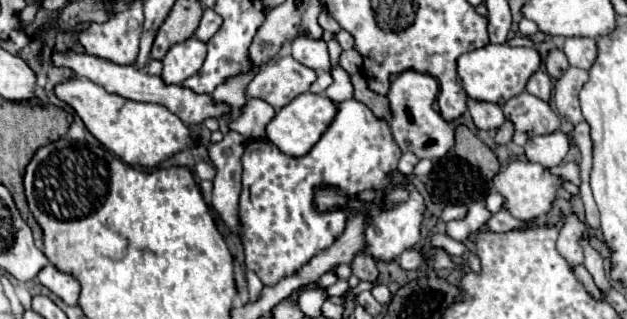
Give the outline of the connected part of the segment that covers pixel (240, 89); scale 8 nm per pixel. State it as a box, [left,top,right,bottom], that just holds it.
[213,72,253,110]

